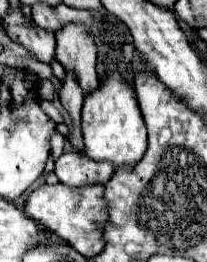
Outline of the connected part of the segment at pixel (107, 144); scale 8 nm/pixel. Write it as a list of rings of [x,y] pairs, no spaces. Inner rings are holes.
[[[109,74],[97,92],[89,94],[83,104],[83,138],[85,154],[97,162],[111,162],[115,168],[133,168],[147,150],[147,130],[133,88],[119,76]]]

